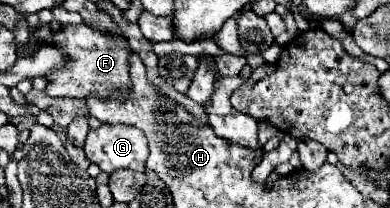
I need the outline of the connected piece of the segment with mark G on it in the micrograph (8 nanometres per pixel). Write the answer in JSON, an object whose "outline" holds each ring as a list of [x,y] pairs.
{"outline":[[[102,124],[100,128],[88,132],[84,152],[86,158],[98,164],[106,174],[112,174],[120,168],[144,172],[148,140],[144,138],[142,130],[136,130],[134,126]]]}

